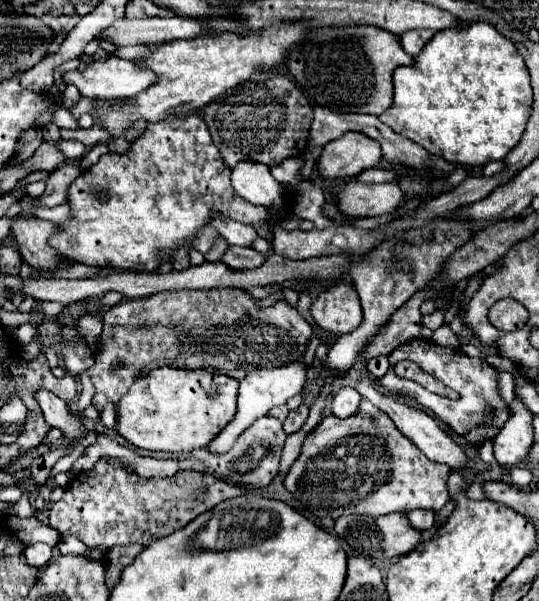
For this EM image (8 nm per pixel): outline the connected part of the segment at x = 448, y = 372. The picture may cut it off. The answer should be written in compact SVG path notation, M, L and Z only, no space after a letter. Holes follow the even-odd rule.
M412 339L404 345L400 345L398 349L394 349L390 355L390 369L388 373L380 379L380 385L386 387L388 391L394 393L404 393L414 397L420 405L428 407L430 411L434 411L454 433L462 435L468 443L482 443L486 439L494 439L494 435L498 435L498 431L504 427L504 423L510 417L510 411L506 407L506 403L500 399L498 395L498 375L494 371L494 367L490 367L484 359L480 357L468 357L464 355L460 349L450 349L450 347L440 347L436 343L432 343L430 339ZM402 359L410 359L414 363L418 363L426 373L438 377L444 385L448 385L450 389L460 393L460 399L452 400L447 397L430 393L428 389L424 389L422 385L418 385L416 381L398 377L394 373L394 365Z

